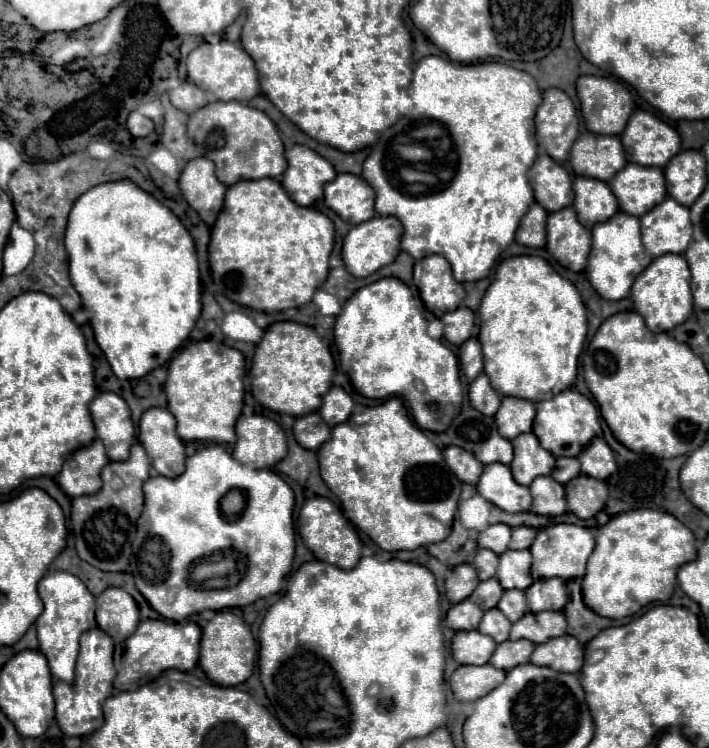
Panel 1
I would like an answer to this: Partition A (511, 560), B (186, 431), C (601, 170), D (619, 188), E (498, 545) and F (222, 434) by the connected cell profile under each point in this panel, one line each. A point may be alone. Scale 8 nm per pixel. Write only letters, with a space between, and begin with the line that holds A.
A
B F
C
D
E

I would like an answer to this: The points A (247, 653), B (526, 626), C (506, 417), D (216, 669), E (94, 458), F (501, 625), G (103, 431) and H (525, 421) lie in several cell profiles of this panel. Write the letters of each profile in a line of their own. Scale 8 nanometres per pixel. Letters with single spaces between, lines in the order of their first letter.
A D
B
C H
E
F
G

